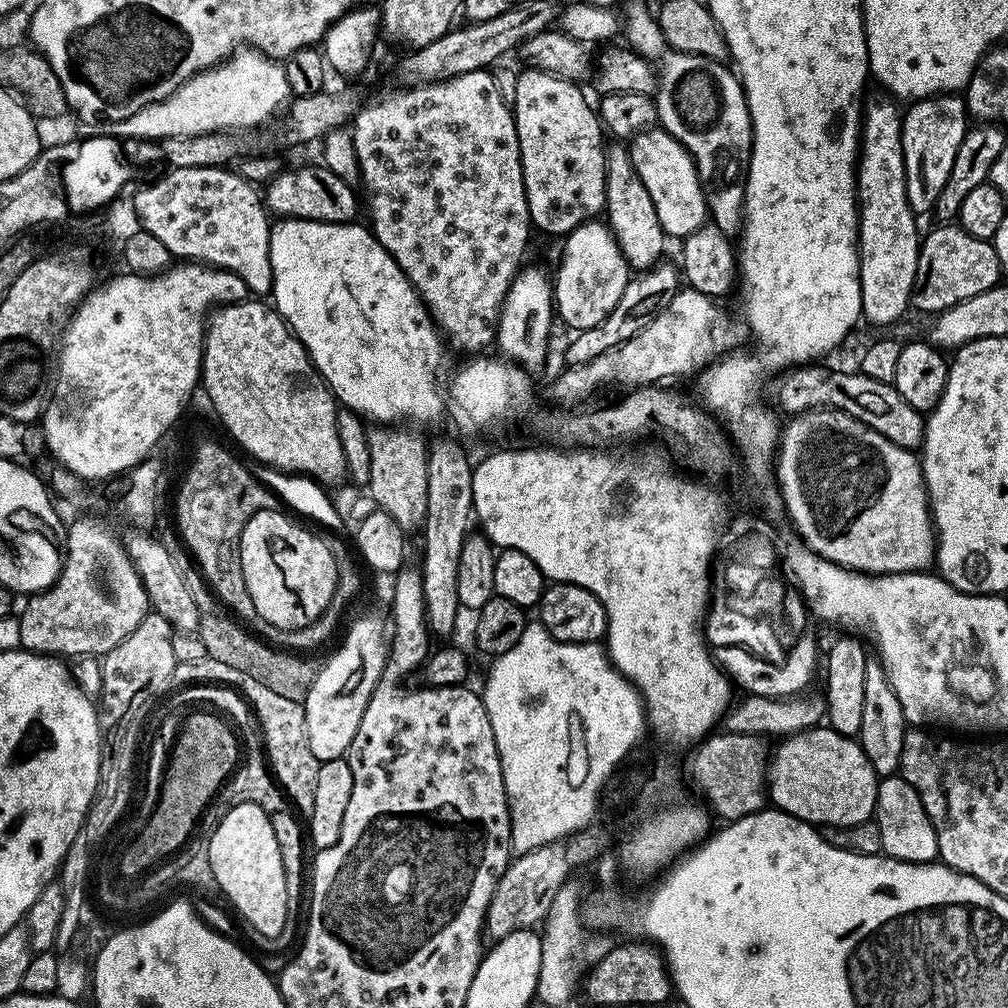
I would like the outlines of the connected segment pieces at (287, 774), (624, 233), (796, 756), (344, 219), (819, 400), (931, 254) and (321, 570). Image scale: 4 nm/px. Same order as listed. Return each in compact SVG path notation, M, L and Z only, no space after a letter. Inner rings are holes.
M217 660L177 664L171 679L180 683L178 684L180 686L188 686L193 682L215 682L217 685L231 686L242 694L250 705L255 719L260 719L260 724L264 727L263 747L266 749L266 760L276 784L293 805L296 803L300 807L299 815L307 818L314 810L314 789L318 787L318 770L322 762L314 758L314 750L310 750L303 703L282 698L282 694L274 694L274 690L262 686L258 678L250 678L250 674L242 674L242 670L234 670L234 666L225 666Z
M620 142L609 143L606 148L604 202L606 223L611 228L629 269L643 270L661 263L663 256L660 255L664 252L664 240L666 241L664 227L662 222L658 222L658 210L654 210L654 198L650 198L650 190L646 190L642 178L638 178L638 170L634 170L631 151Z
M817 726L785 736L777 744L768 765L766 796L779 811L813 826L854 826L873 819L880 780L853 737Z
M308 164L305 168L289 167L267 182L266 207L269 213L276 215L277 212L277 217L280 218L313 220L323 224L353 223L357 219L357 189L342 182L342 178L338 178L338 174L334 174L329 168L316 164Z
M797 366L789 368L771 381L772 396L780 403L781 413L795 414L808 412L812 408L837 408L878 430L882 438L890 438L894 446L916 450L924 443L925 417L902 394L898 394L895 383L878 382L869 376L863 376L859 370L852 372L831 372L820 366Z
M944 222L920 242L918 270L914 274L911 307L920 312L939 314L956 303L990 290L1001 283L1002 273L996 247L991 239L975 237L952 222Z
M283 511L279 512L259 512L254 514L246 522L246 526L242 530L242 538L240 539L240 561L242 562L242 578L246 578L246 590L250 590L250 599L254 602L254 610L258 610L260 617L266 622L270 622L274 626L278 626L282 630L298 630L310 626L310 622L314 622L324 613L330 606L330 602L336 593L336 565L338 557L328 549L328 544L324 540L319 540L312 532L307 532L300 524L295 524L291 520L291 515L284 516Z

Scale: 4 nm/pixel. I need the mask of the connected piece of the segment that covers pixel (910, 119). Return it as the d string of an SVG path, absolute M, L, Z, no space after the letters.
M960 94L929 96L926 100L909 103L907 108L900 125L906 166L906 194L913 212L931 213L936 207L938 194L942 194L942 186L946 186L950 178L954 154L958 154L958 146L962 146L962 138L968 133L970 120L966 115L964 97Z

